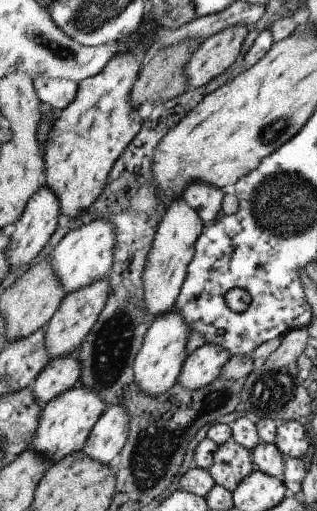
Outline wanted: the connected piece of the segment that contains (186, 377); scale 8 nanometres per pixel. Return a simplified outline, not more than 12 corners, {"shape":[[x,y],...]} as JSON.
{"shape":[[202,344],[185,357],[176,382],[197,390],[220,376],[227,350]]}

